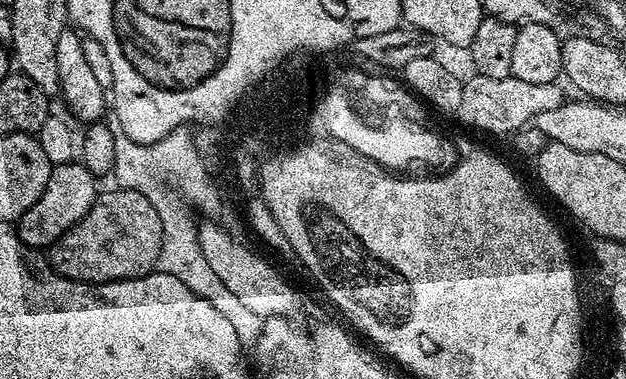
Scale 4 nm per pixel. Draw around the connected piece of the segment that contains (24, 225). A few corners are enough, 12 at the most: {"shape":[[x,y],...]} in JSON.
{"shape":[[54,165],[17,222],[21,242],[50,249],[85,218],[97,177]]}

